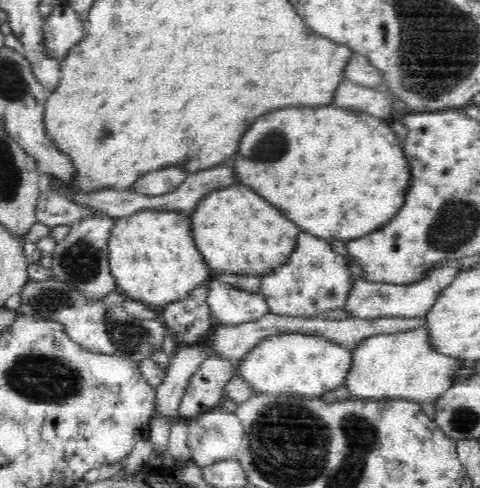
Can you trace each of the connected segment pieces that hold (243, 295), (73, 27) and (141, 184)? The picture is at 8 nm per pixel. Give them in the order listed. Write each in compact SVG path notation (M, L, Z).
M213 278L208 286L208 305L216 324L237 325L256 322L270 313L270 307L261 292L251 293L222 284Z
M58 5L43 22L41 48L44 54L40 56L62 62L70 49L84 38L85 26L72 10Z
M166 168L154 170L139 176L130 186L136 194L143 196L162 196L173 191L180 183L184 182L188 172L182 168Z

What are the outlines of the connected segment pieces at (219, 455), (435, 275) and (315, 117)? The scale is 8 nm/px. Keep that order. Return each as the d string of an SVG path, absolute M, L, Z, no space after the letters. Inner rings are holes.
M222 405L186 420L191 460L203 467L216 461L235 459L241 444L241 420Z
M449 260L448 263L443 263L440 267L431 271L424 281L406 286L370 283L364 280L364 278L352 276L350 290L347 292L347 297L341 308L346 312L346 316L355 318L355 320L386 317L414 318L424 316L430 308L434 306L434 303L438 300L438 296L442 294L442 290L448 288L455 280L457 274L461 271L460 267L461 260Z
M330 104L330 106L290 106L290 108L282 108L282 110L274 110L262 118L258 118L254 122L254 126L250 126L250 130L246 132L246 138L242 138L240 142L240 150L236 154L235 162L231 162L234 166L234 173L238 174L236 180L242 180L244 184L248 184L254 192L262 194L270 204L278 206L278 210L282 210L282 214L286 214L290 220L298 222L298 226L302 226L302 230L318 236L318 238L326 238L329 243L333 241L343 241L344 243L361 238L366 234L370 234L372 230L382 229L402 209L406 201L406 194L410 188L410 180L412 180L412 169L410 163L406 159L403 140L396 136L396 132L392 130L391 124L386 124L384 119L377 116L370 116L366 111L358 109L338 108Z

